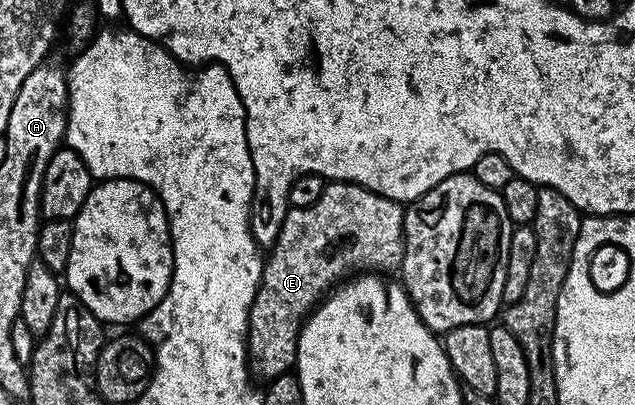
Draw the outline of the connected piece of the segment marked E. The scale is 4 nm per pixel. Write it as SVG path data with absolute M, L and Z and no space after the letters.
M335 180L327 183L320 198L316 198L312 206L290 208L273 248L269 249L265 257L262 280L258 283L258 293L252 302L250 332L246 336L251 373L259 381L269 382L291 371L298 359L298 335L302 333L303 323L323 297L335 285L353 277L359 270L366 274L397 273L402 266L405 245L403 205L359 184Z

